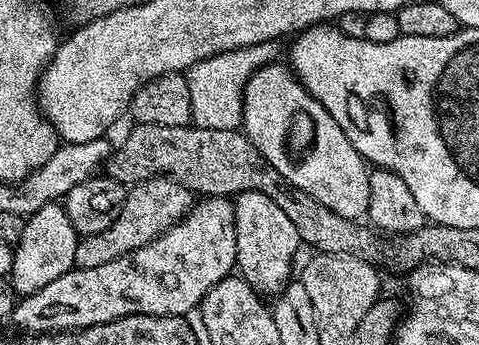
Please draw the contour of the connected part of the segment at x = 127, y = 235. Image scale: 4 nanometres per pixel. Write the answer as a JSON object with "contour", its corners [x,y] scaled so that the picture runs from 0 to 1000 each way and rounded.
{"contour":[[[336,510],[286,528],[261,559],[255,614],[246,614],[246,629],[240,632],[238,649],[230,649],[230,661],[213,661],[213,672],[177,678],[161,699],[154,730],[157,780],[205,777],[213,765],[230,765],[230,754],[305,710],[311,696],[342,675],[359,646],[374,643],[403,594],[401,554],[359,516]]]}

